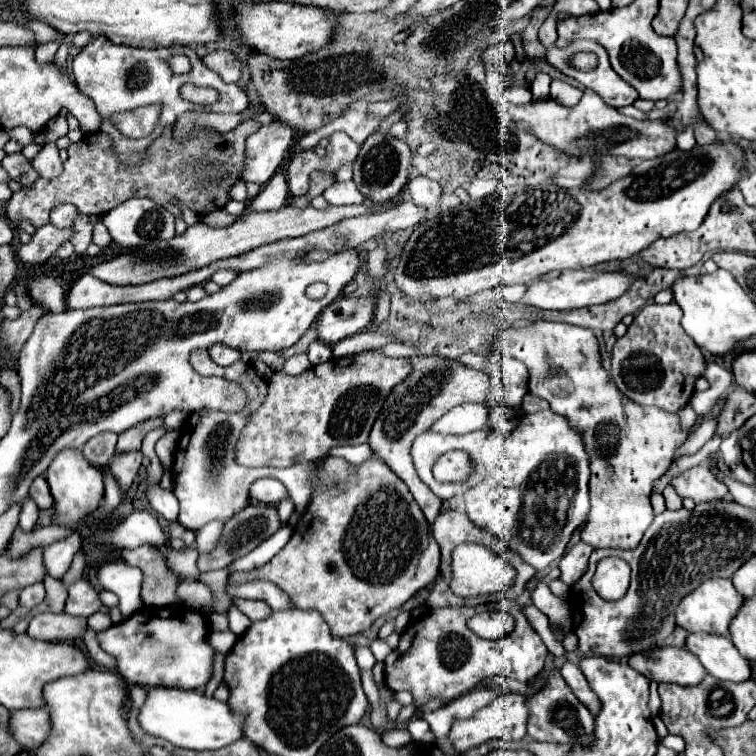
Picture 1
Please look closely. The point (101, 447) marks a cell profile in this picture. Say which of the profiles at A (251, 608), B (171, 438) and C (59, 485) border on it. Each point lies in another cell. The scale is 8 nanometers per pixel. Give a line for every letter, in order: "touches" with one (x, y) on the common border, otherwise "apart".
A: apart
B: apart
C: touches (89, 461)

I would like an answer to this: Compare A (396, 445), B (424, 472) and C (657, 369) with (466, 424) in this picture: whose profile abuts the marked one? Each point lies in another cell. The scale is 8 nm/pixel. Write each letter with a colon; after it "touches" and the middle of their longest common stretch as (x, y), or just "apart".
A: touches (445, 413)
B: touches (445, 433)
C: apart

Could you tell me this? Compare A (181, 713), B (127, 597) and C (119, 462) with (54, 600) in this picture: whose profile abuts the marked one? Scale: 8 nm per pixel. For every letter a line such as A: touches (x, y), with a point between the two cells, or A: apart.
A: apart
B: apart
C: apart

